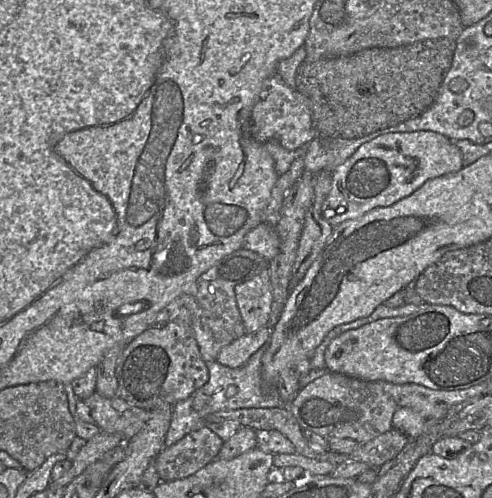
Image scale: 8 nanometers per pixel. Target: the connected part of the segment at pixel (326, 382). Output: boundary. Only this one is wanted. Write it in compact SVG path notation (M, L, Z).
M327 372L301 388L295 399L285 406L303 430L319 434L326 440L348 438L359 444L391 430L392 418L398 408L378 382L335 372Z

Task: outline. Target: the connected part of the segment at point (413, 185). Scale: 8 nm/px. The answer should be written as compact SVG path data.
M433 131L388 133L363 144L332 172L332 187L322 206L323 218L335 227L377 207L405 198L426 181L458 172L463 155L455 142Z

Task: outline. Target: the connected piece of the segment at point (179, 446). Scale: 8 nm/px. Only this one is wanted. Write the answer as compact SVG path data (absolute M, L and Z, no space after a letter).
M206 425L164 447L154 460L161 481L186 478L217 458L223 440Z

